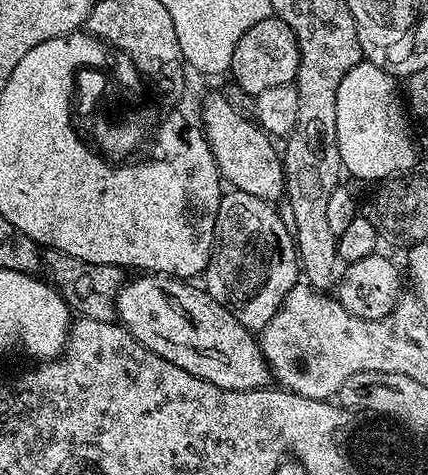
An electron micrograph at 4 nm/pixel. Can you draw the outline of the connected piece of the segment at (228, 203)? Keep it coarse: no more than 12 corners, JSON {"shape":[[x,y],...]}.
{"shape":[[224,191],[208,294],[256,334],[301,280],[274,203]]}

